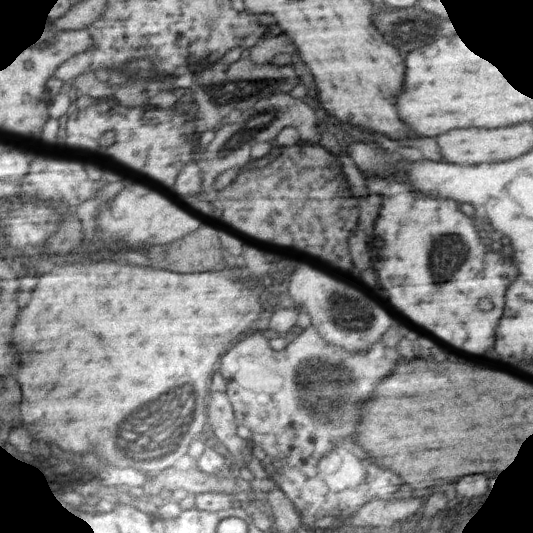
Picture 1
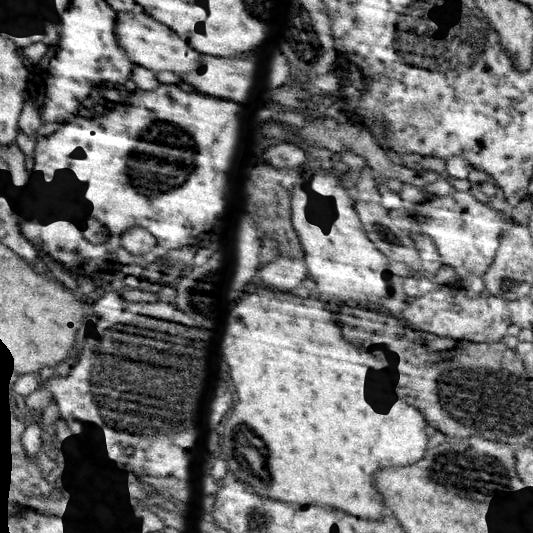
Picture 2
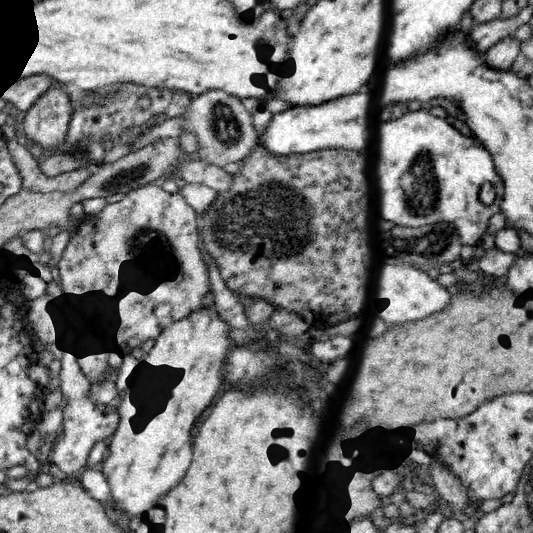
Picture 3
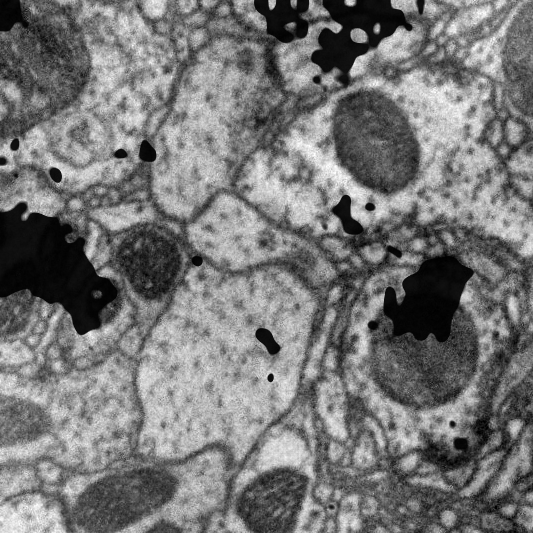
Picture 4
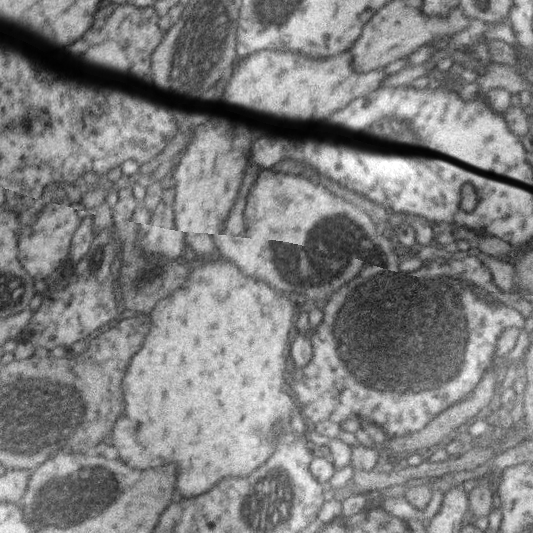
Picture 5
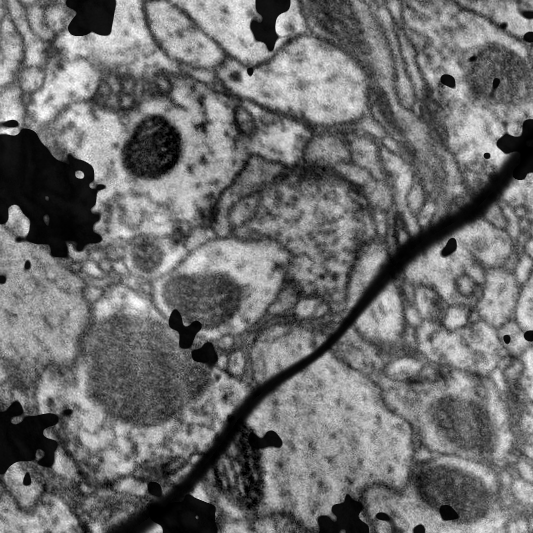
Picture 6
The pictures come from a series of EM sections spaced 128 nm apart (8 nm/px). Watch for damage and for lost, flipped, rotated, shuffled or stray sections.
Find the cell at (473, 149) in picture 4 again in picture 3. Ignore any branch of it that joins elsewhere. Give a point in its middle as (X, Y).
(424, 173)

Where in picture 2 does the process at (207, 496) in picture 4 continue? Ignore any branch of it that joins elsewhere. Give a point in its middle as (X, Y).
(460, 506)

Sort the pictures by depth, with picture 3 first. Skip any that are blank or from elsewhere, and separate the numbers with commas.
3, 1, 6, 2, 5, 4

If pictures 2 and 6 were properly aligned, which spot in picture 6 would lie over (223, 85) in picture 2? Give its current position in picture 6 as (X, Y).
(229, 80)

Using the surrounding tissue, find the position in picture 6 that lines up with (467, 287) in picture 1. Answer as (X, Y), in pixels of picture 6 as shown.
(113, 168)

